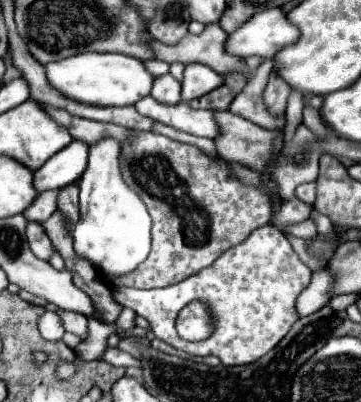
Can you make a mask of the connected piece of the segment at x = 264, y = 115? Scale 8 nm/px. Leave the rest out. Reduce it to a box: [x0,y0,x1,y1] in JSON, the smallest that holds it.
[231,60,287,130]

